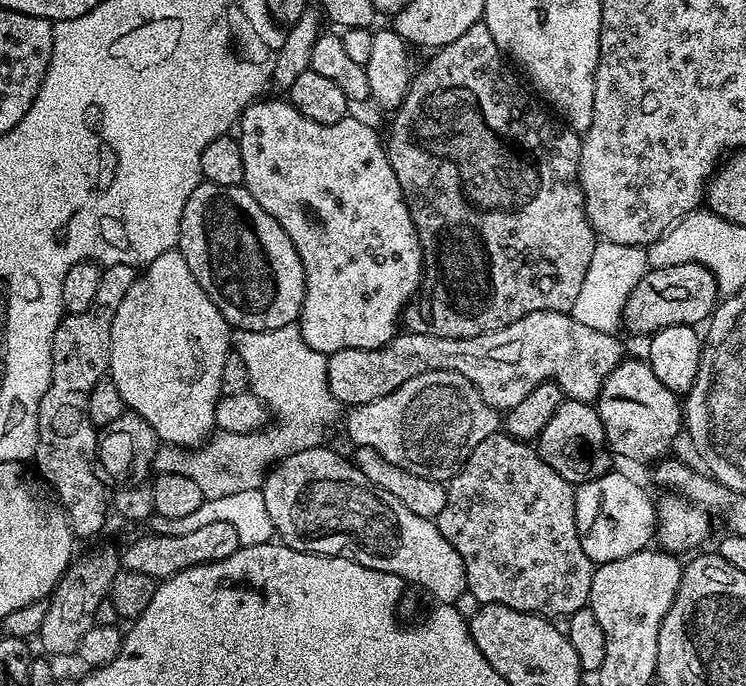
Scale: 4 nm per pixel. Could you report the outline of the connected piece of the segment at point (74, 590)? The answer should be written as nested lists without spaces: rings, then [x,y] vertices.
[[[96,548],[88,552],[84,557],[73,559],[64,577],[56,584],[48,600],[46,618],[42,622],[42,630],[38,637],[38,643],[45,648],[47,655],[72,656],[78,650],[86,630],[90,630],[96,623],[98,605],[109,599],[112,591],[112,583],[116,573],[121,571],[122,565],[117,549]]]

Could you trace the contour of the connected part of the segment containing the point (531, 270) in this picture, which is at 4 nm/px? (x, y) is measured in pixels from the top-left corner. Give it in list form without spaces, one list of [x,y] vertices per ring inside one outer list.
[[[482,22],[470,26],[466,34],[461,34],[455,42],[435,49],[429,56],[432,57],[425,62],[424,69],[421,72],[419,69],[413,75],[406,98],[399,108],[395,109],[393,116],[396,117],[392,120],[392,129],[389,130],[388,136],[386,132],[390,166],[394,166],[398,186],[402,186],[404,201],[410,210],[410,218],[414,222],[420,248],[424,252],[422,284],[426,292],[428,288],[428,308],[424,308],[420,298],[413,299],[404,309],[403,327],[414,334],[430,334],[434,338],[474,338],[478,334],[496,332],[502,326],[510,326],[510,322],[518,322],[518,318],[538,310],[571,313],[574,300],[581,292],[582,282],[586,279],[590,258],[593,257],[598,243],[597,234],[586,214],[584,195],[578,178],[581,133],[545,111],[530,95],[529,89],[516,81],[517,73],[510,67],[494,38],[490,38],[490,30]]]

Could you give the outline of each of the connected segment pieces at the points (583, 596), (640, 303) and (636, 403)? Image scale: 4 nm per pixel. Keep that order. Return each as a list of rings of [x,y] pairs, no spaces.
[[[500,430],[490,434],[490,438],[482,438],[482,442],[478,442],[478,446],[474,446],[470,458],[466,458],[466,462],[456,471],[455,476],[447,481],[446,487],[448,490],[446,506],[442,506],[442,514],[436,516],[436,525],[442,538],[446,538],[446,542],[450,542],[450,546],[454,546],[454,550],[458,550],[458,554],[462,558],[462,566],[466,566],[467,592],[474,594],[474,598],[478,598],[480,605],[501,604],[510,606],[519,612],[533,612],[536,616],[545,618],[557,618],[556,616],[567,618],[574,615],[579,608],[587,605],[594,565],[590,558],[586,558],[586,550],[582,550],[582,542],[578,538],[576,488],[570,482],[566,482],[566,478],[562,478],[562,474],[558,474],[558,470],[554,470],[554,466],[547,464],[531,443],[515,440],[513,436]]]
[[[707,264],[649,267],[626,299],[622,324],[632,332],[645,334],[657,332],[666,326],[700,326],[716,311],[717,303],[716,279]]]
[[[625,358],[606,378],[594,401],[602,422],[608,450],[613,457],[633,460],[636,464],[659,462],[669,455],[676,435],[682,432],[682,404],[677,393],[658,382],[654,370],[643,359]]]

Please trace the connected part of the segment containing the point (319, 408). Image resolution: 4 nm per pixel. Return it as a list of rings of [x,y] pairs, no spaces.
[[[299,323],[287,324],[286,326],[280,326],[277,330],[270,331],[242,331],[240,329],[233,329],[229,335],[229,343],[231,349],[239,354],[239,357],[242,358],[242,362],[246,365],[249,391],[254,393],[256,397],[263,401],[269,413],[274,412],[278,416],[278,425],[271,426],[270,424],[258,432],[247,432],[246,434],[230,434],[229,432],[217,431],[216,433],[213,433],[212,436],[210,436],[201,446],[191,449],[178,448],[172,445],[161,445],[157,449],[154,462],[152,463],[153,471],[157,475],[162,473],[174,473],[182,474],[183,477],[190,478],[192,482],[197,483],[205,500],[227,497],[247,490],[261,489],[269,472],[271,472],[272,468],[275,467],[276,464],[280,463],[281,460],[284,460],[288,456],[292,456],[294,453],[300,453],[302,450],[319,447],[325,441],[323,439],[326,436],[326,432],[337,422],[339,416],[341,419],[344,412],[344,406],[340,400],[334,398],[334,394],[330,390],[328,378],[328,356],[325,353],[314,350],[312,347],[306,346],[305,339],[301,336]]]

